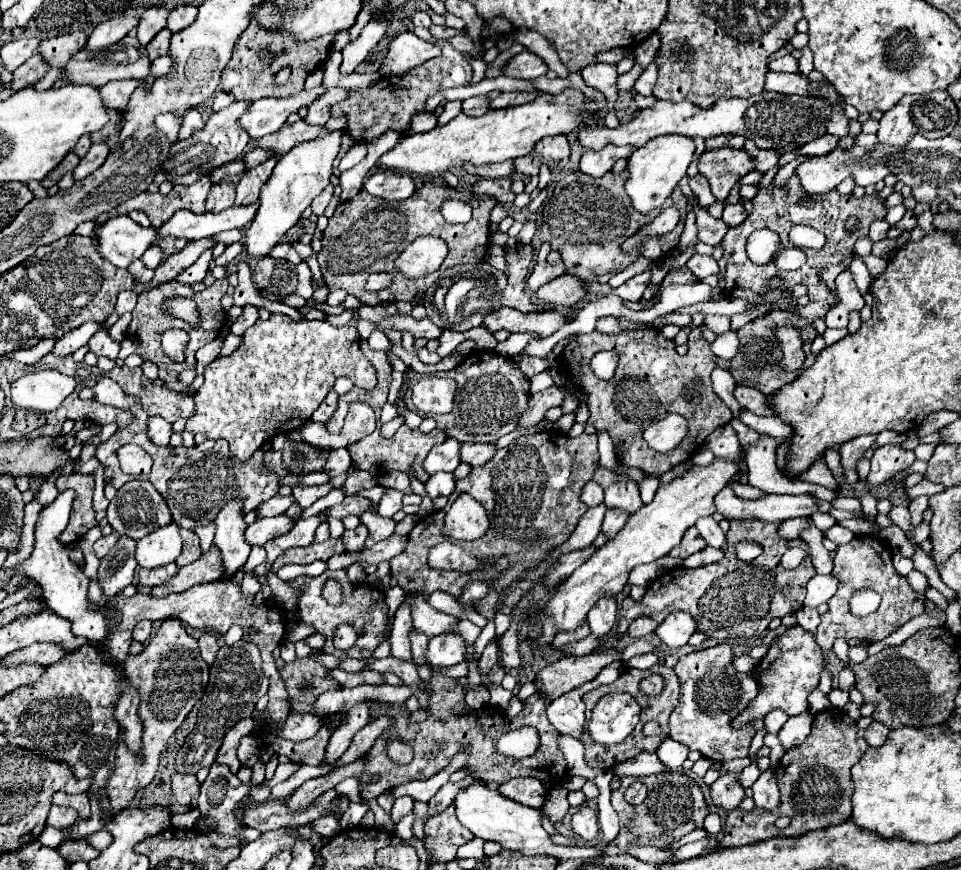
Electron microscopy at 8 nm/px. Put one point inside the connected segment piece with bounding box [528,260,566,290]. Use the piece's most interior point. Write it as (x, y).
(543, 273)

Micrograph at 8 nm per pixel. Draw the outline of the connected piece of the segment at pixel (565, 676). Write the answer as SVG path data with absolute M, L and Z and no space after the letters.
M610 648L580 658L576 656L560 658L538 672L538 682L536 682L538 692L544 692L550 700L556 700L558 696L570 692L572 688L578 688L584 682L594 680L604 666L622 660L620 654L622 654L620 650Z

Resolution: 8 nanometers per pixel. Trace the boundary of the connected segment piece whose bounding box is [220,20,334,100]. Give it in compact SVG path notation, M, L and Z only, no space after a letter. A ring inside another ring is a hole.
M252 20L246 32L240 36L234 56L230 64L222 70L222 90L236 96L236 100L258 100L258 98L286 98L304 88L304 82L310 72L320 68L330 50L332 50L334 34L320 36L318 40L308 40L302 44L300 40L290 40L286 32L266 32L260 22ZM278 68L290 68L290 78L286 84L274 84L274 72Z

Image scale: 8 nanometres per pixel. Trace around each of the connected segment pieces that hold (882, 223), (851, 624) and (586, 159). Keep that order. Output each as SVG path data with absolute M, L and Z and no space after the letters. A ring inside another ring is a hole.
M878 220L878 222L874 222L874 224L870 226L870 234L868 234L870 240L872 240L872 244L884 240L886 234L888 234L888 230L890 230L890 224L888 224L886 220Z
M862 534L862 536L854 536L852 542L840 546L836 556L834 556L832 576L836 576L840 580L840 588L828 600L828 612L822 614L822 624L818 626L818 630L814 634L818 646L824 652L832 650L832 644L834 644L836 638L844 638L844 640L860 638L860 640L878 642L878 640L886 638L888 634L892 634L894 630L898 630L910 618L914 618L914 616L918 616L926 610L924 608L924 596L914 592L914 588L908 584L908 580L904 576L896 574L896 570L892 566L892 552L878 538ZM860 588L872 588L882 596L880 608L866 618L852 616L850 606L848 606L848 600L850 600L852 592L856 592Z
M608 144L604 150L594 152L594 150L586 150L580 158L580 170L588 176L600 178L606 172L612 170L612 164L622 158L622 156L630 156L634 152L632 146L612 146Z

